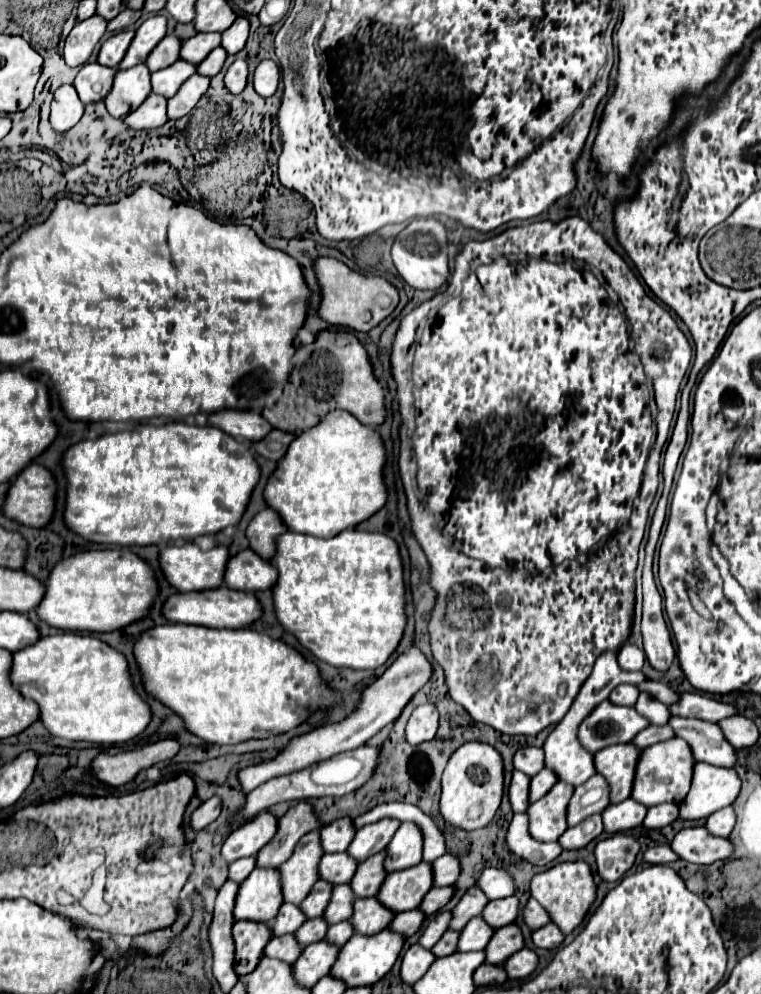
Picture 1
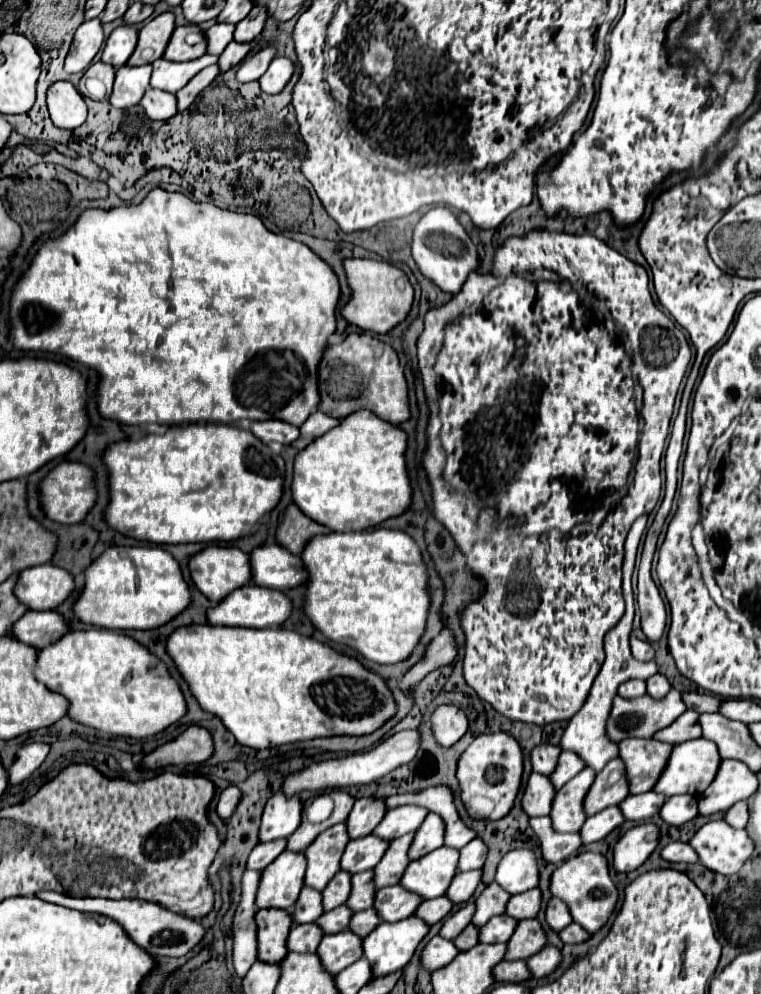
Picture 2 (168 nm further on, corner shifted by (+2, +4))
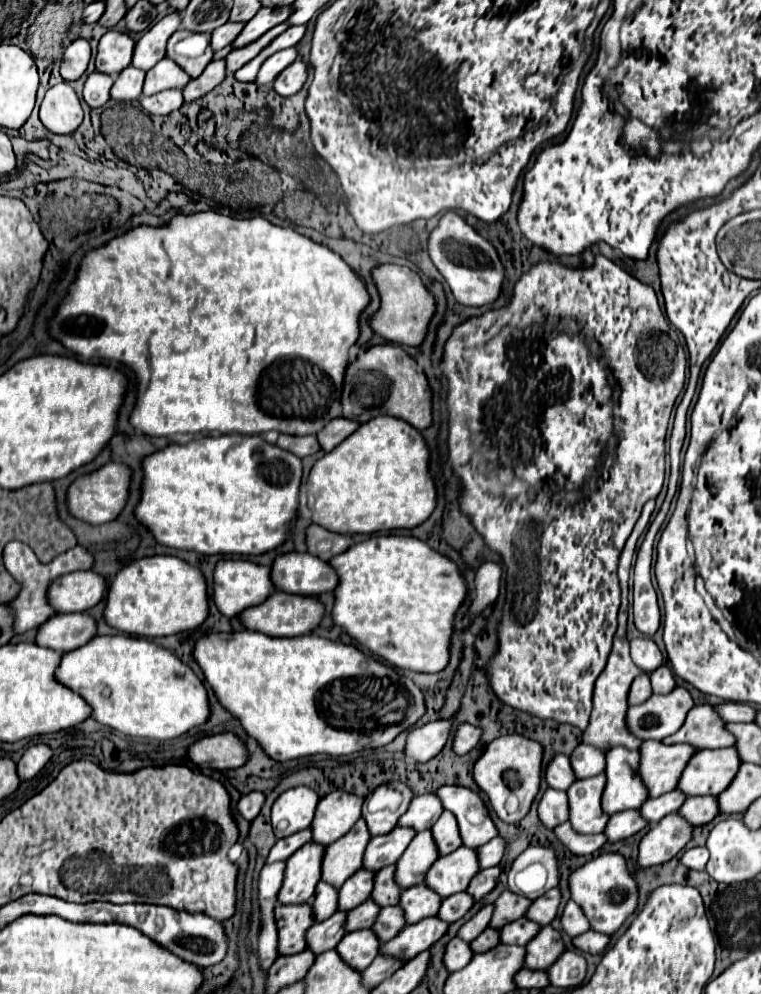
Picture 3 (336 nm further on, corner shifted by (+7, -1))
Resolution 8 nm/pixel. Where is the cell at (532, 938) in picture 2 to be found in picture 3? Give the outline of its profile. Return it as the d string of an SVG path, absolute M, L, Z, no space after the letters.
M547 925L533 941L529 941L525 967L545 971L559 959L561 953L565 953L565 943L561 939L561 933L555 931L551 925Z

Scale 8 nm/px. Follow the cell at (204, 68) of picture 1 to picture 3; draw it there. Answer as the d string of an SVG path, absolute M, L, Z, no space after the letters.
M281 23L277 27L273 27L269 33L265 33L261 39L241 47L241 49L233 49L229 55L227 55L227 71L229 73L235 73L237 69L241 69L245 63L249 63L253 57L257 57L277 35L281 35L285 29L289 29L289 23Z

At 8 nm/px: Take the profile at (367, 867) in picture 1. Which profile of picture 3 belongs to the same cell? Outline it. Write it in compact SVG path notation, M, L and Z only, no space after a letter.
M431 831L417 833L403 857L397 861L397 873L395 881L401 885L401 889L415 887L425 881L425 871L429 871L429 865L433 865L439 859L437 843L433 843Z

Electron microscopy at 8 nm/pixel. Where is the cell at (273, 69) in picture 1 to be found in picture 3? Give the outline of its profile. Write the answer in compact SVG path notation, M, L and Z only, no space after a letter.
M297 59L295 63L291 63L273 83L273 89L281 95L281 97L291 97L297 91L301 91L301 87L307 81L307 63Z

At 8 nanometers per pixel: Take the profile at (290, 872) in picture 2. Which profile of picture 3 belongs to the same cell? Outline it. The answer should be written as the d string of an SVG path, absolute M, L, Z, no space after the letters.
M309 841L287 859L285 881L279 891L279 903L301 905L313 897L315 885L321 881L323 853L325 853L325 845Z

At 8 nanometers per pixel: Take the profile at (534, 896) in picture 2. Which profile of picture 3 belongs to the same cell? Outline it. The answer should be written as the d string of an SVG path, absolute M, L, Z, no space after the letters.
M555 887L555 889L547 891L543 897L533 901L533 905L527 911L527 917L545 927L557 917L559 903L561 903L561 891L559 891L559 887Z

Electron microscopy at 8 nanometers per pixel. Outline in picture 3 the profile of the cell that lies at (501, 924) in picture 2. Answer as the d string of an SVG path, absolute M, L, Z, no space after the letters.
M523 917L523 919L517 919L517 921L501 927L501 943L505 943L505 945L527 945L529 939L537 937L537 931L541 931L541 925Z

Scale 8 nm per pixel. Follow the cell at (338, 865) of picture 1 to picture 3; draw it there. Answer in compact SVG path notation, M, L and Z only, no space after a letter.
M395 827L387 835L373 837L365 849L363 867L371 871L379 871L387 865L397 863L397 859L405 853L405 847L409 847L409 843L413 841L415 833L417 831L413 831L411 827Z

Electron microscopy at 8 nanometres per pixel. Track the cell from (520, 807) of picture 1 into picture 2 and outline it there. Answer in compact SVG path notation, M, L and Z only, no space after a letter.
M532 772L528 776L524 796L522 796L522 810L528 816L548 816L550 812L550 802L554 798L556 790L548 782L546 776Z

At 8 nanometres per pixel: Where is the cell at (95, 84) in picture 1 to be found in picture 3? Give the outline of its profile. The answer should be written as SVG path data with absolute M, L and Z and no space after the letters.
M91 73L85 81L85 89L83 89L83 97L87 101L89 107L103 107L109 101L109 91L113 87L113 77L105 75L105 73Z

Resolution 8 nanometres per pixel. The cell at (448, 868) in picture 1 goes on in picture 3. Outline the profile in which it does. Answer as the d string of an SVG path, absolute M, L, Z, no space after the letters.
M495 837L489 843L485 843L483 847L479 847L477 853L479 853L479 865L481 865L481 869L499 865L501 859L503 859L503 853L505 853L505 845L507 845L507 841L503 837Z

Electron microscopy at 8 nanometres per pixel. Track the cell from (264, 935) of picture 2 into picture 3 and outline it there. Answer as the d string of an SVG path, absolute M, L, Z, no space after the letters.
M309 903L279 905L275 909L275 919L279 927L279 953L293 955L305 951L305 933L315 923L313 907Z

